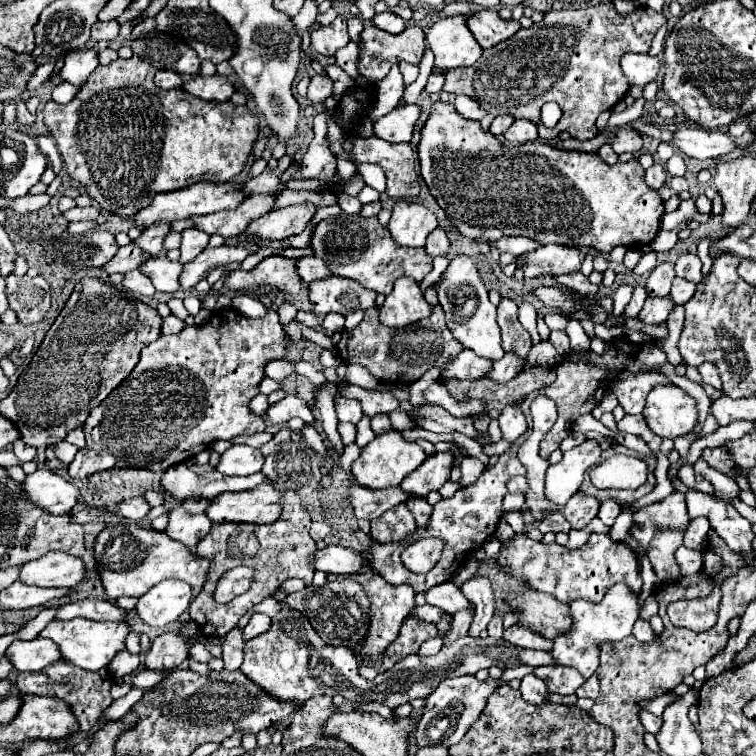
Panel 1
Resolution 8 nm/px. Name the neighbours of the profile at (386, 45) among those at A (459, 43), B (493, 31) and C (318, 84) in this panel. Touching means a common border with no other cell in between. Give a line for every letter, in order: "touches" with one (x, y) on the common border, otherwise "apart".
A: touches (425, 37)
B: apart
C: apart

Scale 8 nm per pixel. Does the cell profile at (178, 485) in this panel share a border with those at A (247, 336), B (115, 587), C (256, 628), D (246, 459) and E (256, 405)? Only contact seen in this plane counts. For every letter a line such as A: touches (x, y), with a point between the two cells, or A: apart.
A: touches (173, 464)
B: apart
C: apart
D: touches (235, 475)
E: apart

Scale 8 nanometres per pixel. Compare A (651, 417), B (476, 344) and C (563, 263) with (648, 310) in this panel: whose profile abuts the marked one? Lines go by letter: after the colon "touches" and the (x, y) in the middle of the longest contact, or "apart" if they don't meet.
A: apart
B: apart
C: apart

